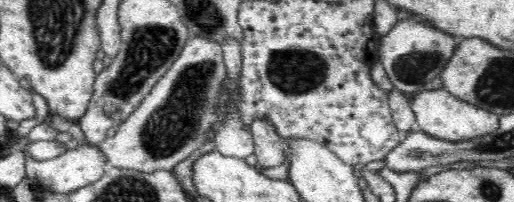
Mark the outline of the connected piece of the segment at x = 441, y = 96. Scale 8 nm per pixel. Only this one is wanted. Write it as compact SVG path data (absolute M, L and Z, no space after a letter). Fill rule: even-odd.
M418 88L409 105L414 109L414 119L418 121L416 127L422 128L423 131L430 132L438 138L446 138L446 140L473 138L497 128L498 116L496 114L452 95L447 89L422 91L421 88Z

